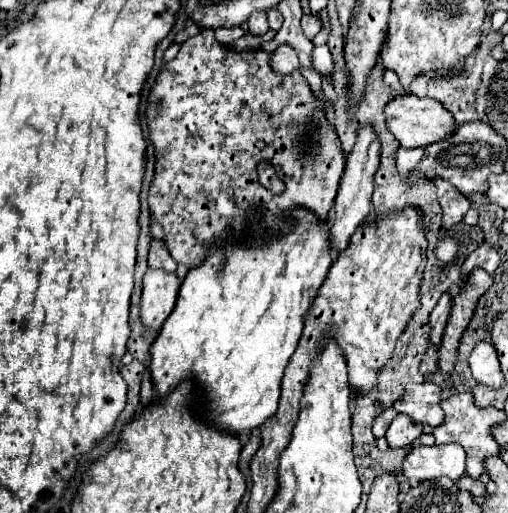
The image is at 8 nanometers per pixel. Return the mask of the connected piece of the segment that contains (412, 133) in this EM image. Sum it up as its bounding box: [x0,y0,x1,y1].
[385,94,457,148]

